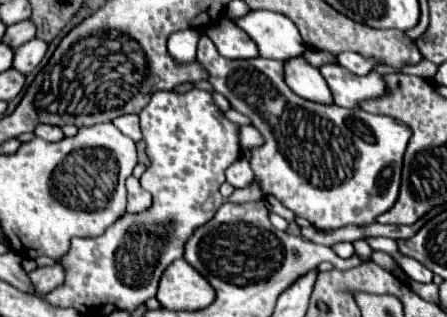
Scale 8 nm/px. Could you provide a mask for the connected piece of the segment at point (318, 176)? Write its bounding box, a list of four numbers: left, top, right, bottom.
[196,35,412,231]

